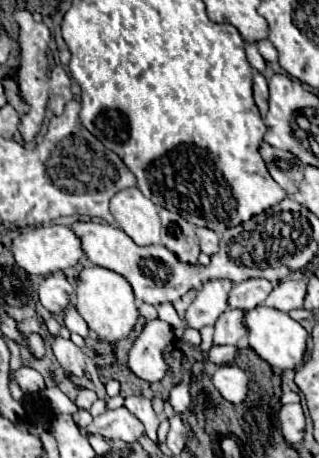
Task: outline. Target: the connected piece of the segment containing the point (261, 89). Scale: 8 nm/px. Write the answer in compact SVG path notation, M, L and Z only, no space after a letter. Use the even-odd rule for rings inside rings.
M254 70L254 100L256 100L260 114L266 116L266 112L268 112L268 82L256 70Z

